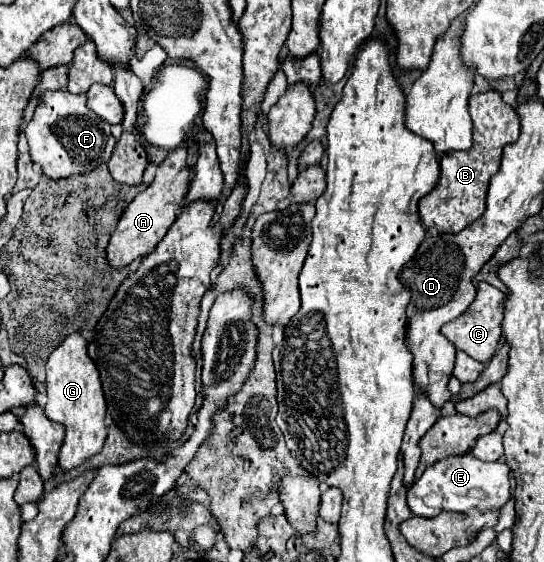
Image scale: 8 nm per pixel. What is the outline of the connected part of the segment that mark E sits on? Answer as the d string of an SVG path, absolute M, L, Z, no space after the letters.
M471 453L465 455L449 455L431 467L417 479L407 491L407 505L413 515L433 519L441 511L455 513L475 513L477 509L503 507L509 501L509 467L503 463L487 463L475 459Z

